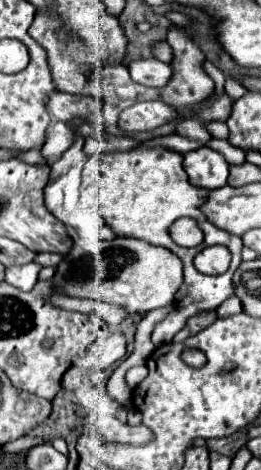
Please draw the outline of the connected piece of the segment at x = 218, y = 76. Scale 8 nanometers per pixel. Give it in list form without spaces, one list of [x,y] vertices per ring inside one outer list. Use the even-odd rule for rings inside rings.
[[[205,60],[203,62],[205,66],[203,66],[203,70],[213,78],[213,82],[215,82],[215,96],[221,96],[221,94],[225,94],[225,74],[213,64],[213,62],[209,62],[209,60]]]

